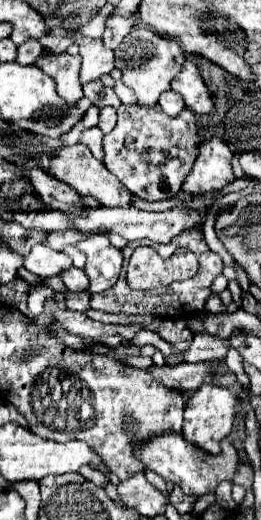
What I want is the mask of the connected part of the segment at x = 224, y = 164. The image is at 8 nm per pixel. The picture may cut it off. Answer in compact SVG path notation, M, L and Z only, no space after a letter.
M221 138L203 140L193 170L185 178L183 190L189 194L203 194L209 190L223 188L235 178L231 170L231 160L233 152Z

